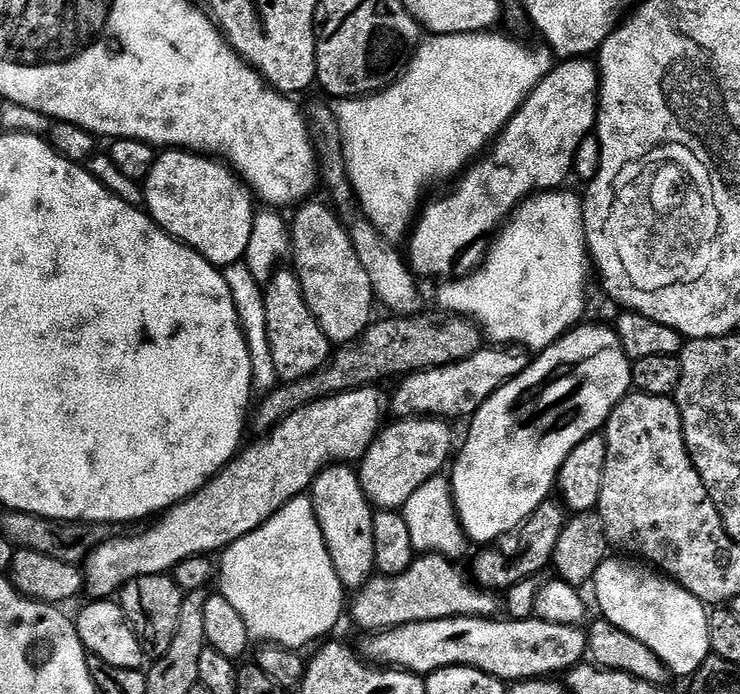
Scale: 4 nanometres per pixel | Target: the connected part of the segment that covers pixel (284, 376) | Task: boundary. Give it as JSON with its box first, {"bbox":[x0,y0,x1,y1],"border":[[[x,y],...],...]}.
{"bbox":[264,271,330,382],"border":[[[277,271],[264,288],[264,309],[266,310],[266,330],[270,354],[274,358],[277,381],[289,382],[313,376],[330,359],[330,341],[318,326],[310,306],[306,306],[302,286],[295,271]]]}

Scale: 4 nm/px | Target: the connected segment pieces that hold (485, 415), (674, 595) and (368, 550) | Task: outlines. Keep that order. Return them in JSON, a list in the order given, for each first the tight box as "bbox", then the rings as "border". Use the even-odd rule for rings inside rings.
[{"bbox":[450,323,633,546],"border":[[[581,323],[572,329],[571,332],[564,333],[559,340],[555,340],[549,348],[545,348],[529,363],[526,370],[522,370],[522,374],[518,374],[512,380],[507,380],[494,395],[486,398],[483,404],[473,416],[470,417],[472,424],[468,428],[468,437],[464,440],[464,445],[459,445],[458,451],[454,456],[454,463],[451,465],[452,474],[450,473],[450,481],[452,487],[452,498],[456,504],[456,512],[460,517],[461,526],[467,534],[467,539],[478,544],[477,546],[486,546],[496,539],[498,536],[510,534],[524,523],[528,516],[534,514],[542,504],[553,495],[554,489],[558,484],[560,467],[566,462],[568,455],[587,438],[587,436],[595,436],[607,425],[608,419],[612,417],[614,411],[619,404],[624,401],[624,397],[629,395],[632,383],[632,365],[633,361],[629,360],[626,350],[622,350],[622,342],[618,338],[615,327],[604,324],[588,324]]]},{"bbox":[594,558,712,677],"border":[[[628,558],[612,559],[604,559],[596,571],[594,589],[596,604],[600,607],[599,615],[618,630],[650,646],[650,650],[658,654],[673,677],[687,677],[697,672],[712,650],[708,629],[709,609],[706,605],[694,598],[694,594],[687,592],[682,585],[643,563]]]},{"bbox":[310,466,376,590],"border":[[[329,466],[317,476],[310,489],[310,499],[320,529],[324,535],[326,546],[330,550],[330,558],[334,562],[334,570],[346,590],[359,590],[372,579],[376,572],[376,559],[374,558],[374,515],[373,505],[369,504],[366,494],[360,485],[360,477],[348,466]]]}]

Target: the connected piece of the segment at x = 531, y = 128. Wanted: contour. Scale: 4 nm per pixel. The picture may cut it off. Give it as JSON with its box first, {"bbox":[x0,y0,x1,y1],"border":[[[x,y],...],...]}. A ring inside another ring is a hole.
{"bbox":[410,58,600,278],"border":[[[588,58],[565,59],[557,63],[548,75],[543,76],[536,83],[534,91],[524,99],[523,106],[513,114],[511,122],[496,137],[494,147],[491,149],[492,157],[489,160],[477,159],[459,177],[460,185],[445,200],[436,200],[429,208],[427,205],[423,209],[422,215],[415,221],[414,231],[410,236],[411,267],[417,273],[434,272],[444,276],[442,278],[453,275],[452,267],[459,260],[464,270],[471,269],[472,255],[476,252],[475,244],[483,236],[491,237],[505,223],[506,218],[516,211],[521,200],[533,195],[537,190],[559,189],[563,185],[560,183],[572,172],[574,154],[582,138],[586,138],[596,127],[599,90],[600,73],[597,65]]]}

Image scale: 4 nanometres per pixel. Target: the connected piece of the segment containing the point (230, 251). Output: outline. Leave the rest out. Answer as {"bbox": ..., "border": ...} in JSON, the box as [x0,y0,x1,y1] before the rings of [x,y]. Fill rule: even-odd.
{"bbox":[142,150,254,270],"border":[[[164,150],[142,182],[142,191],[143,207],[163,232],[169,232],[221,270],[227,264],[243,261],[254,217],[253,197],[231,167],[204,154]]]}

